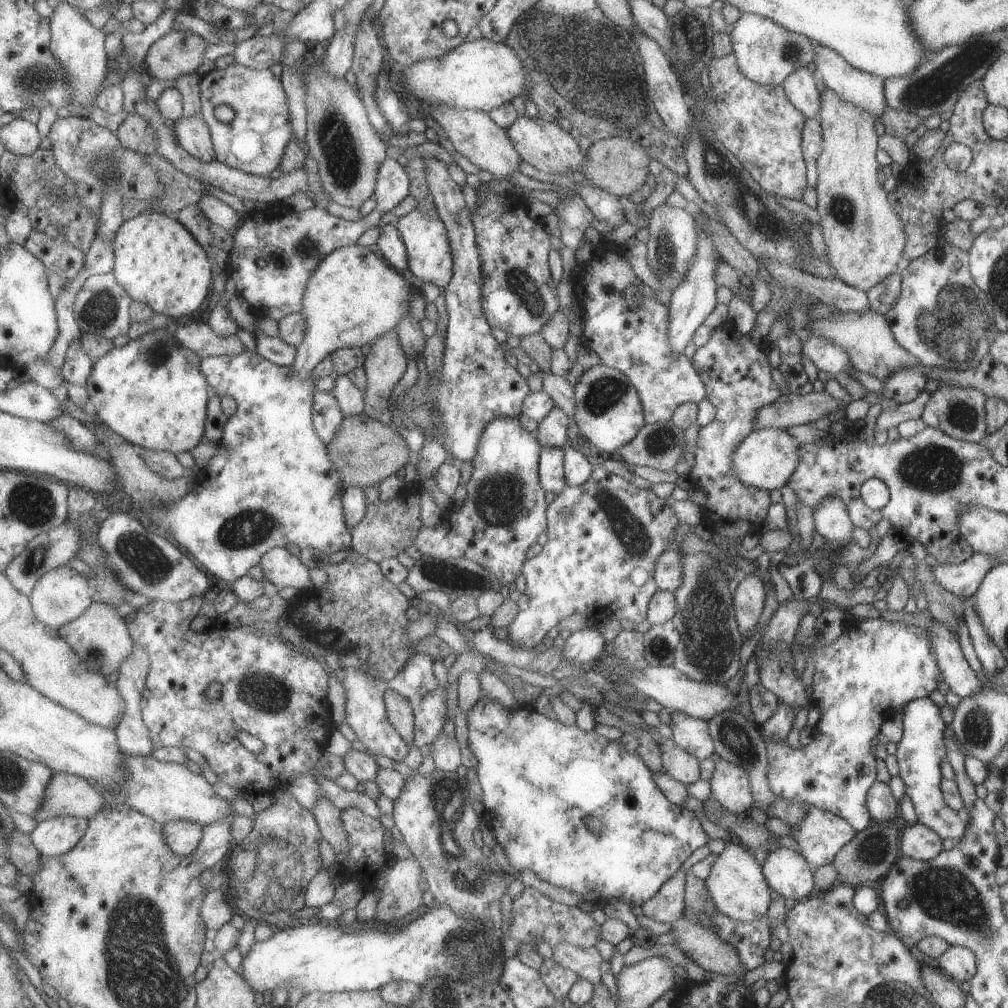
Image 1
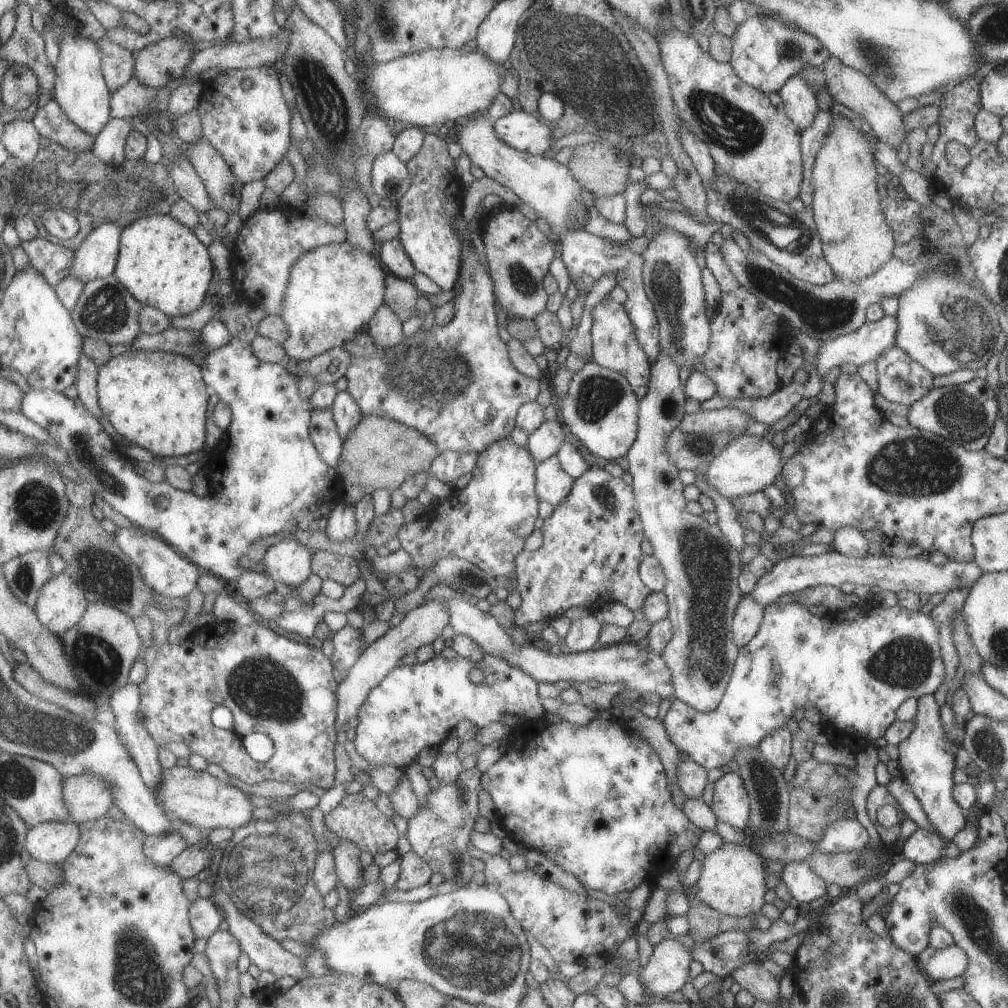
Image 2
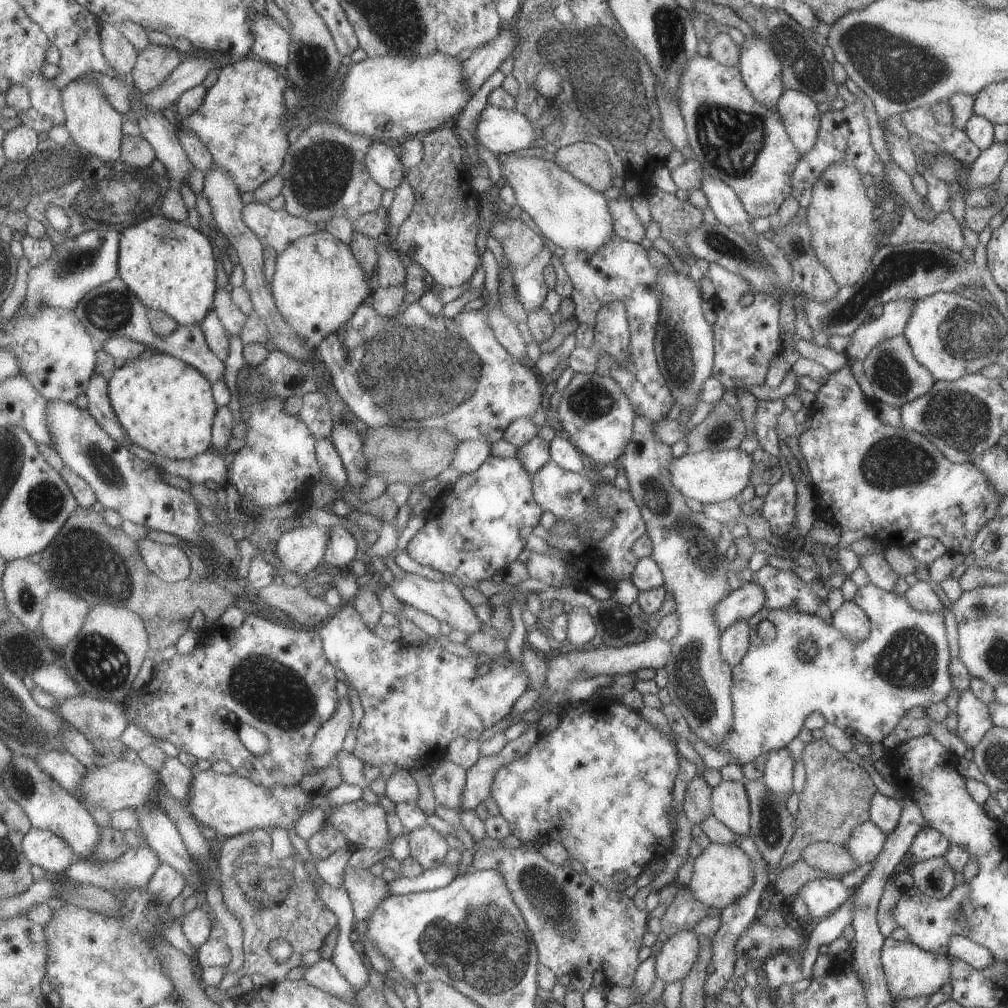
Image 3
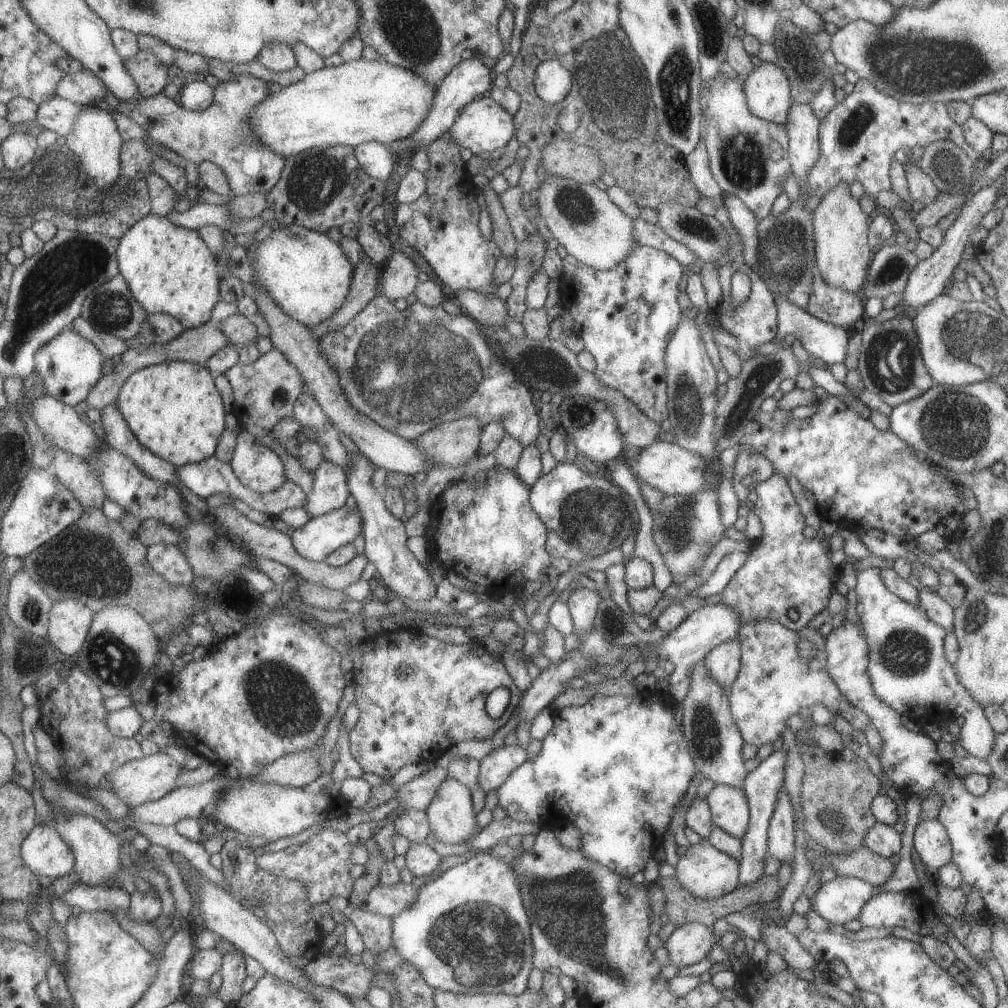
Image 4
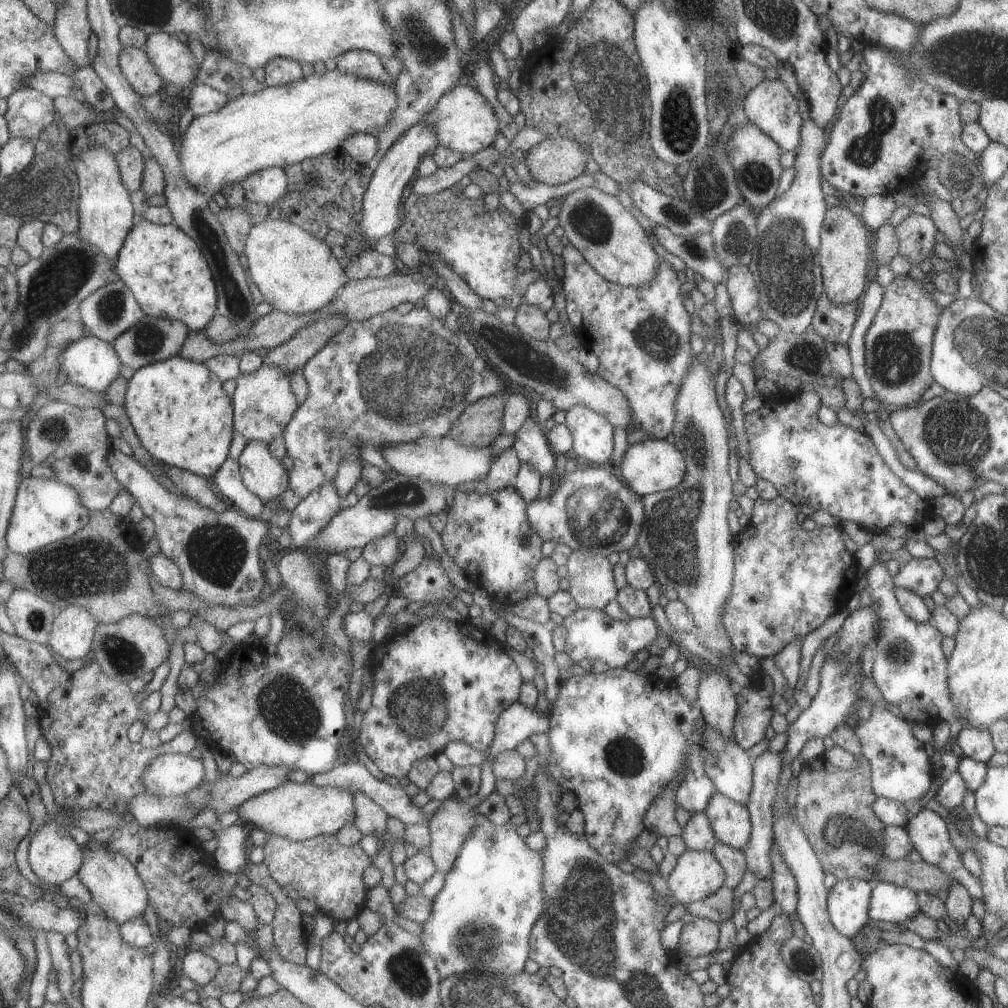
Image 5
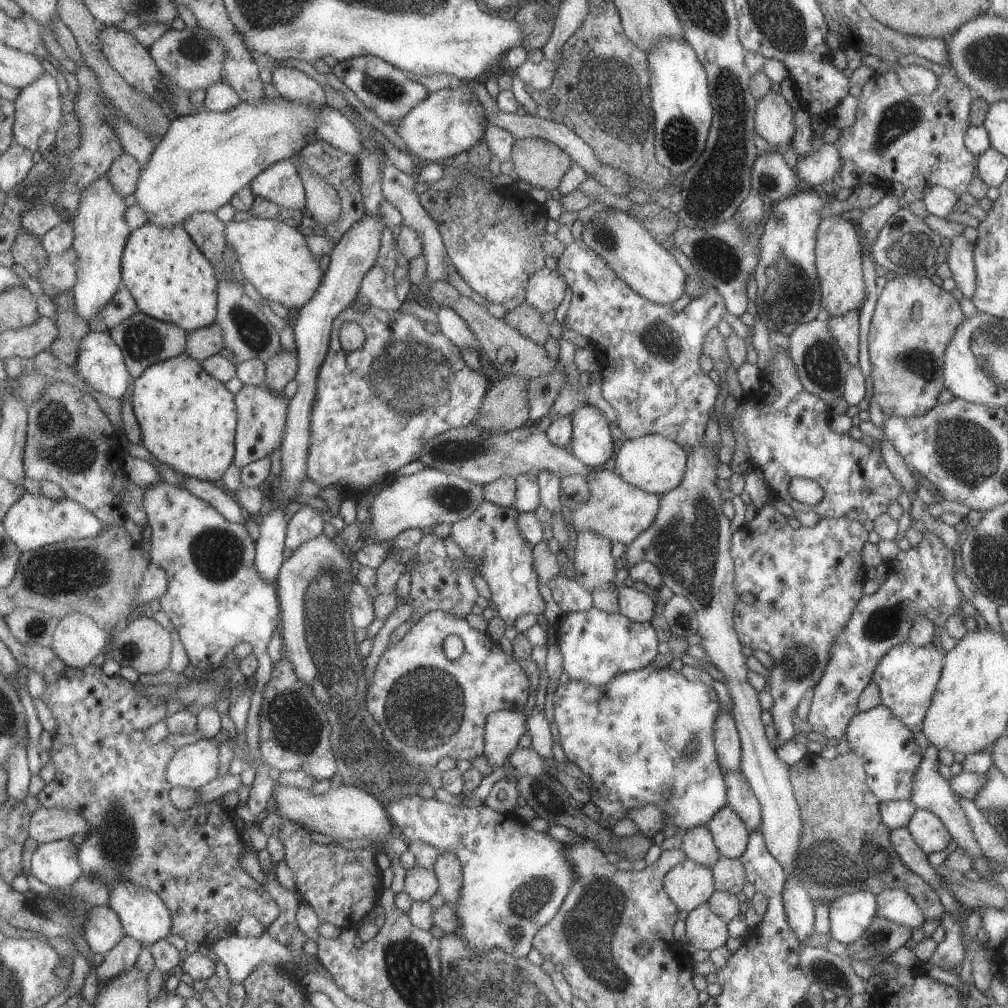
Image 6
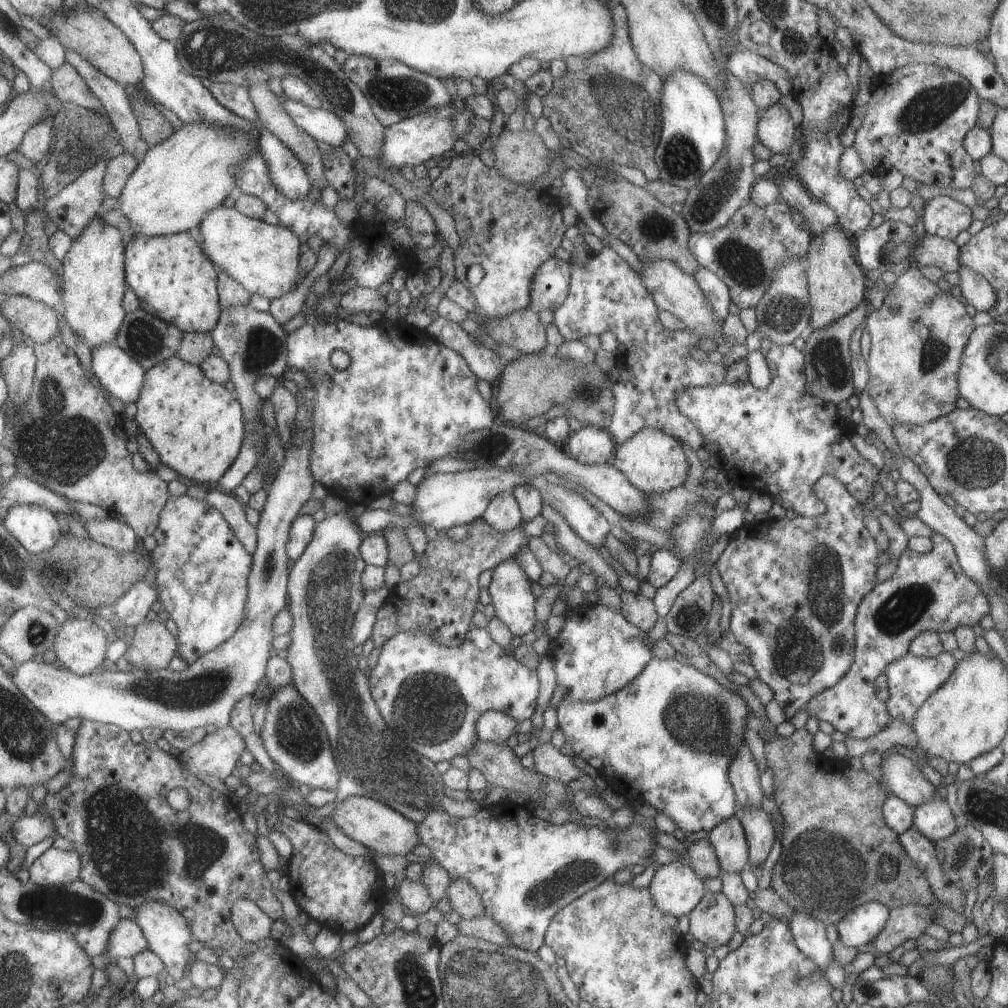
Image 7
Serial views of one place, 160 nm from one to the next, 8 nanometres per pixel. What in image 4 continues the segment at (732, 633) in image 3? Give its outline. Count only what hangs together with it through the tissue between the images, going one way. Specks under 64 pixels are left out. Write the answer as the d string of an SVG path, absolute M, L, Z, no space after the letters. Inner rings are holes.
M737 639L729 640L729 642L721 642L718 646L715 646L704 658L700 661L709 676L725 690L729 691L731 684L737 677L740 666L739 656L739 642Z

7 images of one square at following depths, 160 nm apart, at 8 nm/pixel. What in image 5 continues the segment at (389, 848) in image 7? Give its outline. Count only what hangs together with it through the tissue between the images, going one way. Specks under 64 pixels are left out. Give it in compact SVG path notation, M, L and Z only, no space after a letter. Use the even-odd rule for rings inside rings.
M285 782L271 791L263 792L251 798L239 809L239 821L253 824L254 828L262 829L265 834L277 834L297 841L307 841L321 835L337 834L343 826L355 824L357 804L354 793L342 787L317 786L309 782Z

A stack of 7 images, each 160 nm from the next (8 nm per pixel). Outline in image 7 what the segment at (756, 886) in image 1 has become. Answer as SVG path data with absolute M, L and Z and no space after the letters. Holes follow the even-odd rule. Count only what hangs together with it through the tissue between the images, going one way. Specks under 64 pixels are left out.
M679 861L657 865L648 890L655 908L677 918L689 914L706 892L701 878Z

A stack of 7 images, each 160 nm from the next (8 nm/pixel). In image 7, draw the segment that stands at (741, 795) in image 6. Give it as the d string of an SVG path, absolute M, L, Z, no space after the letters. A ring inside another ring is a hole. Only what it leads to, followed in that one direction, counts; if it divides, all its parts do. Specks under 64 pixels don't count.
M738 806L734 817L741 822L745 839L748 845L748 867L752 870L761 870L766 860L775 836L769 816L761 808L745 808Z

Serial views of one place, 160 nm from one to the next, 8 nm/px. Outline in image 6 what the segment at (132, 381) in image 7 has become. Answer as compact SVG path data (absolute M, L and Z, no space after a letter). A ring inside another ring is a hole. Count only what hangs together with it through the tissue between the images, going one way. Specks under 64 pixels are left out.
M92 331L79 350L79 377L106 396L123 399L129 384L131 370L121 347L109 332Z

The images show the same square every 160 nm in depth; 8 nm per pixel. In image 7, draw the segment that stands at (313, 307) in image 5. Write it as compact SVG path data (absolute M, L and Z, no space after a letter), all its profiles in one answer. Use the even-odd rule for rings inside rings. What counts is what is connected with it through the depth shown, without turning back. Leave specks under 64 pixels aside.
M223 204L206 215L199 226L200 235L196 235L203 252L213 260L214 264L241 282L252 294L266 297L271 302L283 298L285 294L293 292L299 284L305 282L306 274L301 268L302 244L299 236L291 232L284 225L271 225L257 218L250 218L242 214L236 207L227 208Z

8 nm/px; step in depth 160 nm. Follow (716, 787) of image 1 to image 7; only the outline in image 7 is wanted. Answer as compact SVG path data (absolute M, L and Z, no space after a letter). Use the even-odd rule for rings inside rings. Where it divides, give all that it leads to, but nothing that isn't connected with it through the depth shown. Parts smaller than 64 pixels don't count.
M736 817L725 818L707 833L720 870L740 873L748 865L748 845L741 822Z

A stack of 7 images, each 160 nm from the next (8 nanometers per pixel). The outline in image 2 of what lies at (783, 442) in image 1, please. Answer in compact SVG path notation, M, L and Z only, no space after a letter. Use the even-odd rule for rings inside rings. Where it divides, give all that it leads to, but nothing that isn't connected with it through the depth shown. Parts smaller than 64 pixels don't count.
M741 434L731 439L723 450L712 458L704 470L706 482L725 498L735 495L746 495L762 491L765 486L774 484L775 478L780 475L783 460L780 451L771 444L771 441L758 435Z

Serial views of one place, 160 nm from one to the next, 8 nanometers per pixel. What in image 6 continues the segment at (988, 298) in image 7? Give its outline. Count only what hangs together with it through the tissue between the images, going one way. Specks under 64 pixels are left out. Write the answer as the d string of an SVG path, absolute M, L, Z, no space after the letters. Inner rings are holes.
M957 234L949 240L947 248L947 265L955 286L965 299L970 299L977 286L973 261L973 243L967 242L963 234Z

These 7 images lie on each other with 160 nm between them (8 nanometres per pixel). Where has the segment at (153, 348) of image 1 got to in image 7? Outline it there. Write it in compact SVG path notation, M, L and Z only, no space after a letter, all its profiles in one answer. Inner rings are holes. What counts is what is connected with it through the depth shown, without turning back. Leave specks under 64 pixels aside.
M172 357L157 364L147 372L143 394L136 405L138 413L135 420L139 428L161 454L161 461L166 467L175 471L178 477L187 483L206 488L217 487L241 454L247 434L245 411L238 400L238 394L235 391L229 392L227 386L211 380L200 365L185 362L179 357Z

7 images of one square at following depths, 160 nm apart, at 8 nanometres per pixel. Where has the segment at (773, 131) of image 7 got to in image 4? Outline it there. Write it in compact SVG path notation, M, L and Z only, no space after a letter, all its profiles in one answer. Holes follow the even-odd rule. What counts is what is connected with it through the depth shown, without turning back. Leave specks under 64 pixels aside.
M761 61L744 79L743 92L751 114L766 122L785 126L792 101L789 80L780 67Z

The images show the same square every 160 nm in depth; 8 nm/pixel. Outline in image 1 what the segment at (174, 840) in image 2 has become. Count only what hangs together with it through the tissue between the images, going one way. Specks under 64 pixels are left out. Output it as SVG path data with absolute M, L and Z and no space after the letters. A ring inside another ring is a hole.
M175 820L164 826L165 842L177 856L193 855L203 840L203 826L191 820Z

